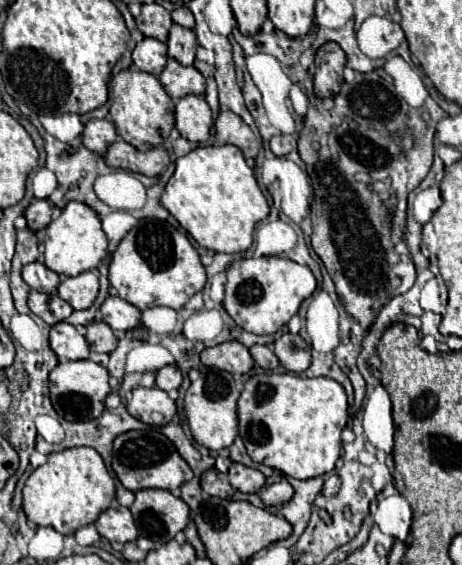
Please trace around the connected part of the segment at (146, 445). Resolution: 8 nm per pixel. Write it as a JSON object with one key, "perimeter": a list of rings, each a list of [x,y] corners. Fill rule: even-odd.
{"perimeter":[[[127,431],[119,435],[113,445],[113,471],[123,487],[131,491],[139,491],[143,487],[173,491],[193,477],[191,467],[177,453],[175,445],[159,431]]]}

